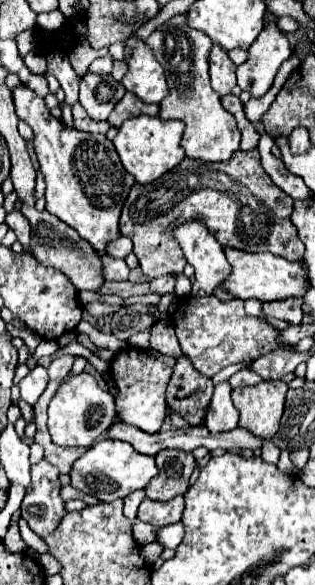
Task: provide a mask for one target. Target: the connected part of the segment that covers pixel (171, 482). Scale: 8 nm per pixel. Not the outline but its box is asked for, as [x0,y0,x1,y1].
[146,451,196,501]

